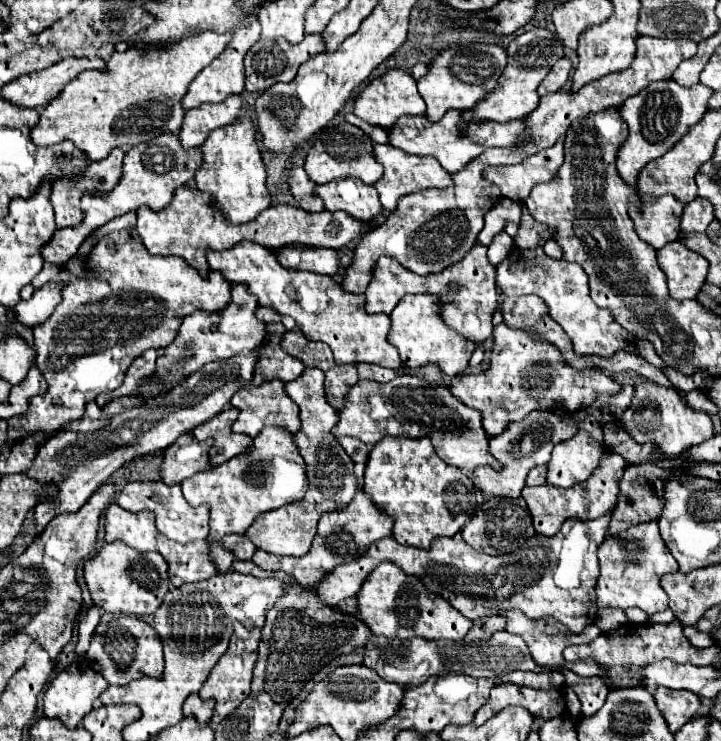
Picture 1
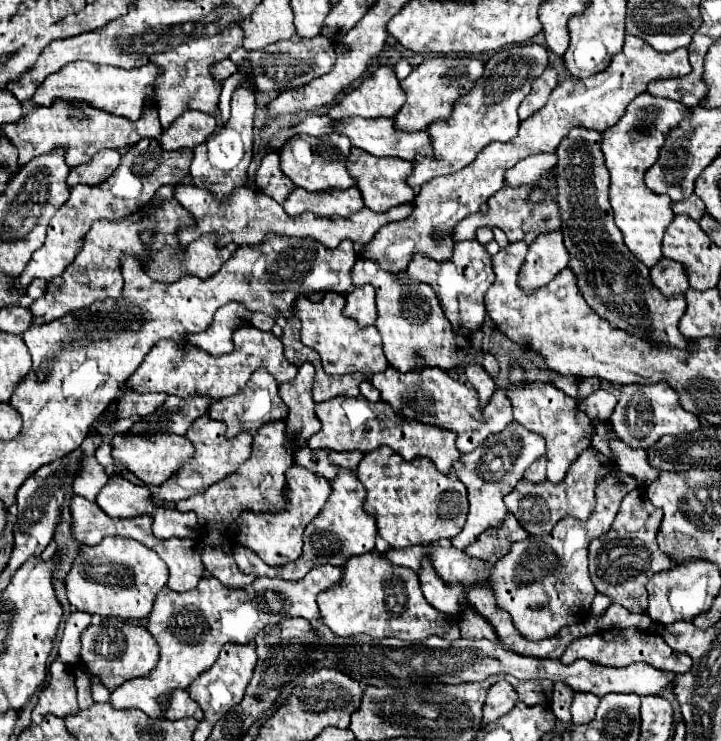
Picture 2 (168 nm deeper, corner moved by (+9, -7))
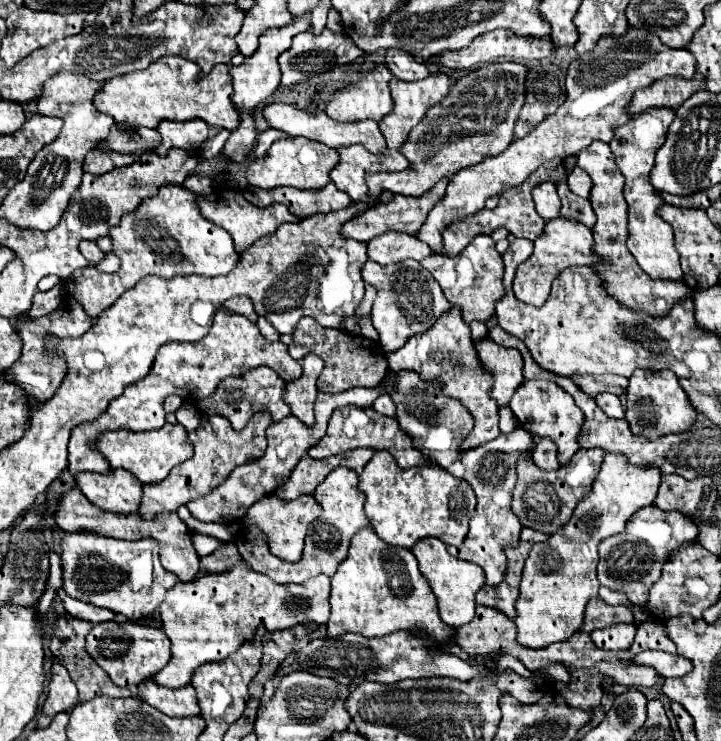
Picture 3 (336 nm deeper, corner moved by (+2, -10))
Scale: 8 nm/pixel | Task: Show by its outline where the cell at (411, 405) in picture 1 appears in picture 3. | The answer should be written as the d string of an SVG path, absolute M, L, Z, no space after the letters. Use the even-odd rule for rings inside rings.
M344 406L340 410L334 410L328 422L328 432L326 436L308 450L308 454L316 460L334 456L334 454L342 454L354 448L372 448L372 450L388 450L396 462L400 464L400 468L412 468L412 466L428 466L432 464L426 456L422 456L422 452L416 452L416 448L412 448L412 440L408 440L408 436L404 436L404 432L400 432L398 420L390 418L390 416L380 416L380 412L376 412L374 408L356 408L356 406Z

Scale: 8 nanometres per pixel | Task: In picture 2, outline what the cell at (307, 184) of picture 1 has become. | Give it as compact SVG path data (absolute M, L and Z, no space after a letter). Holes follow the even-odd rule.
M269 153L263 157L263 161L257 169L255 183L257 183L257 189L261 189L261 193L269 195L277 203L285 201L285 197L289 195L289 189L295 189L295 185L291 181L287 181L287 177L281 173L277 153Z

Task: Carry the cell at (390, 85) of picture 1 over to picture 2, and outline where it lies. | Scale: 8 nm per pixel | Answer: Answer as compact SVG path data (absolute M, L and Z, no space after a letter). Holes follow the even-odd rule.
M379 67L357 89L347 93L339 103L331 105L327 115L335 121L343 117L393 117L403 103L405 93L401 93L393 69Z

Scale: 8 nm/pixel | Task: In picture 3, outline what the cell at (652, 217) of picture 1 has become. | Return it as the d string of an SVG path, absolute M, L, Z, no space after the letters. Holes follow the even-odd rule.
M648 108L640 116L634 116L628 124L620 126L614 132L614 140L610 142L612 154L620 172L626 178L624 198L628 202L628 250L636 258L638 266L650 278L664 280L682 280L682 268L678 262L678 252L674 248L672 226L666 220L660 220L658 208L664 204L664 198L650 184L650 170L654 166L654 154L664 144L668 126L674 120L674 110L670 108Z

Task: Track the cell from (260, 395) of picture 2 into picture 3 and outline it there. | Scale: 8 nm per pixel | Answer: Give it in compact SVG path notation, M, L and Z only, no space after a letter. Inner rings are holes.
M268 366L252 368L252 370L248 370L248 372L242 374L242 376L232 376L232 378L228 378L228 380L220 382L218 390L216 390L212 396L208 396L208 398L204 398L204 400L198 402L198 410L200 410L202 414L206 414L206 416L218 414L218 416L228 418L230 424L232 424L232 428L236 428L236 430L244 428L244 424L246 424L256 412L260 412L262 408L266 408L266 410L270 412L272 422L280 422L282 418L286 418L286 416L292 414L290 408L288 408L288 404L284 404L284 400L282 400L282 390L284 390L284 386L286 386L286 382L284 382L276 372L272 372L272 368L268 368Z

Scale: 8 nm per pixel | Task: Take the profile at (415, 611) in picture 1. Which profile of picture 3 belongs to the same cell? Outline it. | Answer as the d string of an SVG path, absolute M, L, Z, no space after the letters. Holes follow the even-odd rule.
M372 528L360 530L350 544L348 558L332 576L328 638L340 638L346 632L362 636L386 636L396 630L418 630L436 636L438 644L454 644L456 628L440 622L436 598L428 582L420 576L416 558L406 548L384 544Z

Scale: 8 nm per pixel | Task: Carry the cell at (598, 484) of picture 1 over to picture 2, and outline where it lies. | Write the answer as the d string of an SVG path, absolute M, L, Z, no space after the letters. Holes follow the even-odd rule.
M589 447L581 451L581 455L573 461L573 465L567 471L567 477L561 483L551 483L551 481L541 481L541 483L531 483L527 479L521 479L517 487L505 497L505 507L511 515L517 517L521 527L527 529L529 535L547 535L551 533L553 525L563 519L563 517L577 517L585 519L593 511L595 497L593 489L597 485L597 477L603 477L611 469L611 463L603 453L597 449Z

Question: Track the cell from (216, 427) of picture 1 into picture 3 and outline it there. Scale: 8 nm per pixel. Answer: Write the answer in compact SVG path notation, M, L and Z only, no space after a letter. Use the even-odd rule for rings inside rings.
M268 412L264 414L256 414L244 430L234 432L230 422L222 416L212 416L212 418L204 418L200 422L200 426L188 434L190 444L194 446L194 456L178 466L172 468L170 476L162 482L156 484L146 484L144 486L144 496L140 502L140 510L138 514L146 520L152 520L156 514L168 510L174 512L178 506L188 504L190 500L196 500L200 496L206 496L208 492L212 492L216 486L220 486L228 474L240 466L246 464L250 460L256 460L264 454L266 450L266 436L264 436L264 428L270 424Z

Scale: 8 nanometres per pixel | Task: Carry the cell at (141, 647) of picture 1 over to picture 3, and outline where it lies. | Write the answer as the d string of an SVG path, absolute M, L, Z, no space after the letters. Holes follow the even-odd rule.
M110 620L96 624L86 636L86 650L94 662L108 672L110 680L120 688L138 688L148 676L154 676L170 660L170 640L162 630L130 620Z

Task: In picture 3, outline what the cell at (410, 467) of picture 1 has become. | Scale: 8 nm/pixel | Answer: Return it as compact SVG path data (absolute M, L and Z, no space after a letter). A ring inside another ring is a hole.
M374 452L360 474L358 488L366 496L364 512L374 532L392 546L412 548L424 538L440 538L444 544L462 544L468 534L468 520L476 508L474 490L466 480L454 478L440 466L400 468L390 452Z

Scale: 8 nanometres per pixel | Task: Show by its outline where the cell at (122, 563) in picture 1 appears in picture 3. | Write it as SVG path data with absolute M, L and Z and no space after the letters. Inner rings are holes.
M84 532L66 534L62 546L62 570L64 590L70 598L124 614L128 620L152 616L166 592L178 582L178 578L160 564L158 542L152 538L126 542Z

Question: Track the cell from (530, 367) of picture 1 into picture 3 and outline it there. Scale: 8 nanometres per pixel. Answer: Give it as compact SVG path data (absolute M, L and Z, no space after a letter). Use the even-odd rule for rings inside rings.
M394 372L398 378L396 384L388 384L388 394L396 404L396 420L400 422L400 428L414 438L414 446L424 452L430 460L438 462L442 468L448 468L452 462L460 460L464 454L462 442L474 428L472 414L460 400L452 400L450 396L444 396L440 392L440 384L432 380L420 380L416 372Z

